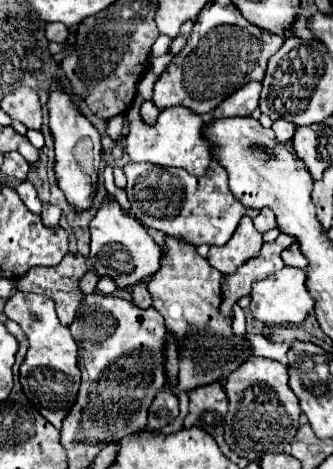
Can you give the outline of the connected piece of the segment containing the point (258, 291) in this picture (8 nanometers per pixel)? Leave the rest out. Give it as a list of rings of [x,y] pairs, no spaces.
[[[285,267],[267,279],[255,281],[255,285],[251,289],[251,313],[257,321],[265,323],[267,327],[281,325],[281,323],[299,325],[309,315],[313,305],[315,305],[315,301],[311,299],[311,295],[305,289],[305,271],[303,269]]]

